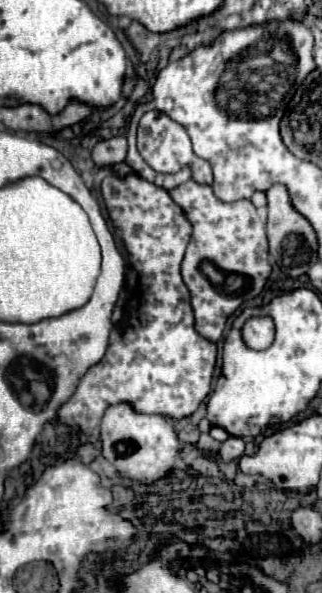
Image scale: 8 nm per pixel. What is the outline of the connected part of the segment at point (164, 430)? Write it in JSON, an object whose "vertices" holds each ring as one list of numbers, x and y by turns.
{"vertices":[[117,403,105,411,101,419,101,443,103,457,113,463,121,475,145,483,153,483,173,469,179,447,177,435,163,415,137,413,129,403]]}

